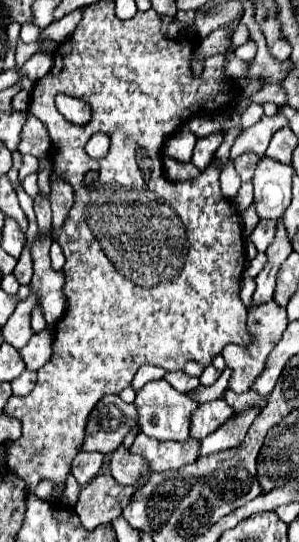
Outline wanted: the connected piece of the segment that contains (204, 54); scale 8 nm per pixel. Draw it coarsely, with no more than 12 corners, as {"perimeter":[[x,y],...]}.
{"perimeter":[[220,27],[199,38],[191,64],[200,76],[203,60],[224,53],[231,45],[231,33]]}

